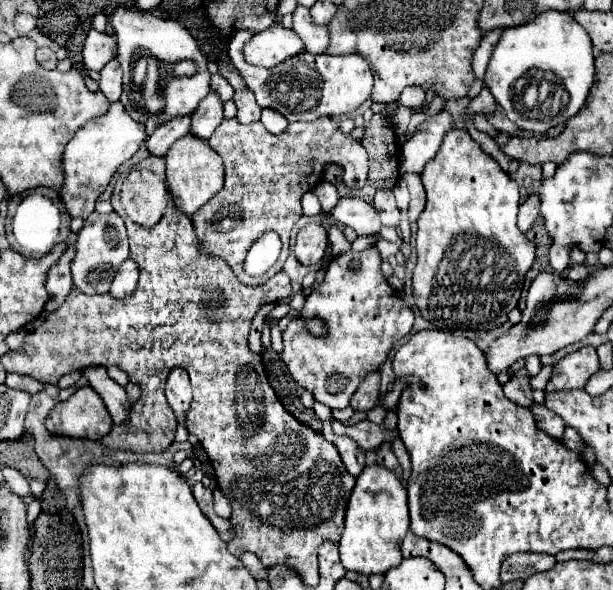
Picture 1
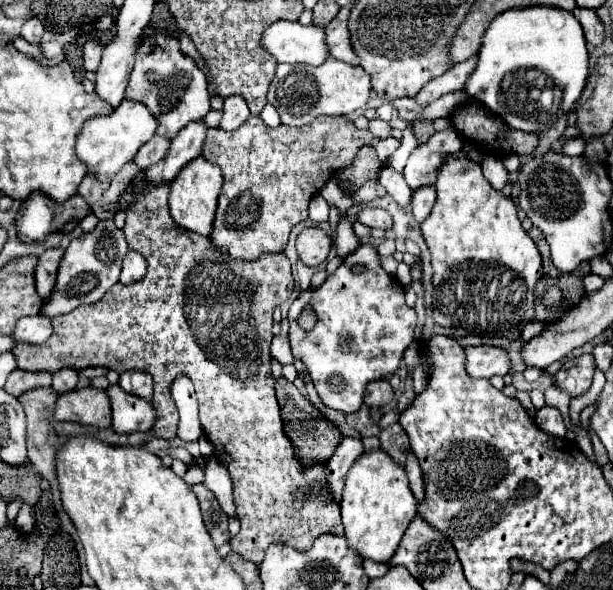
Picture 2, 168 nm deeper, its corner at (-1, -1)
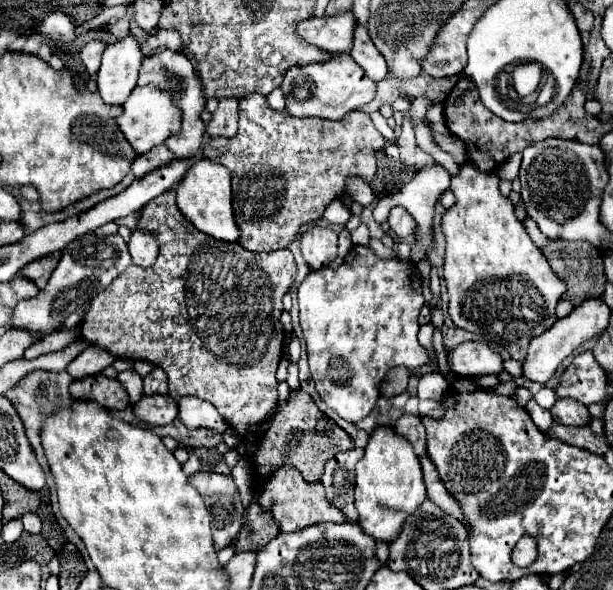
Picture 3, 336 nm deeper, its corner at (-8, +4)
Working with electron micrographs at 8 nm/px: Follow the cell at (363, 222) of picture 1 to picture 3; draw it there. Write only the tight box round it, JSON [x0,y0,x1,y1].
[389,206,415,238]

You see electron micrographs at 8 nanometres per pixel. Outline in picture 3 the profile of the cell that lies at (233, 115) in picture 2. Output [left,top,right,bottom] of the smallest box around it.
[207,98,239,138]

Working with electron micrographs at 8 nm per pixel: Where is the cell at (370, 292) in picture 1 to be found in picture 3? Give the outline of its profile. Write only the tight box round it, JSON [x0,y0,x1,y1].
[297,246,429,422]

